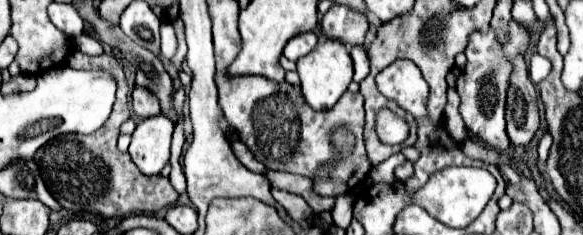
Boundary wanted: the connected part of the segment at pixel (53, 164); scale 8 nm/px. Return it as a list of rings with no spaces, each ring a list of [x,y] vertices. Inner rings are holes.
[[[74,50],[70,52],[70,56],[66,56],[64,64],[76,70],[104,70],[112,74],[112,78],[118,82],[118,92],[116,92],[114,110],[100,130],[92,134],[60,134],[50,142],[46,142],[44,148],[34,156],[40,168],[42,180],[50,190],[50,194],[66,210],[74,210],[74,212],[90,210],[102,218],[116,218],[116,216],[126,216],[134,212],[158,212],[174,206],[178,200],[178,192],[174,192],[170,180],[160,174],[158,176],[142,174],[134,166],[130,156],[124,156],[116,148],[120,126],[130,118],[128,84],[120,62],[112,54],[86,56]]]

